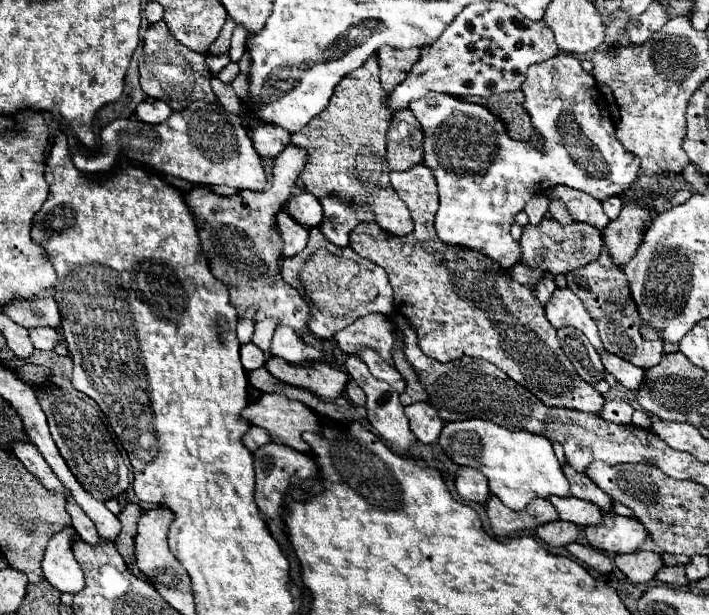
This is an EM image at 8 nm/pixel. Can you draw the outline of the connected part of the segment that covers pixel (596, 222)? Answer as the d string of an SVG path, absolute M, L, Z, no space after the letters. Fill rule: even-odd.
M555 186L547 192L547 198L557 198L561 202L565 202L569 214L573 220L579 220L579 222L587 222L595 228L605 228L609 218L607 214L603 212L601 208L601 202L583 194L583 192L577 192L573 188L567 188L567 186Z

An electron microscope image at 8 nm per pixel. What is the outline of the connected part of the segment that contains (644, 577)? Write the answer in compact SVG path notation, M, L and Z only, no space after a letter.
M633 552L615 556L615 566L631 580L631 582L649 582L655 578L657 570L663 566L661 556L657 552Z

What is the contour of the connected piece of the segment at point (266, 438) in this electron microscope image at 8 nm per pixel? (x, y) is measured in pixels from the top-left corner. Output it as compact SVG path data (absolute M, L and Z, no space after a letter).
M251 426L249 432L243 436L243 444L245 444L251 452L255 452L259 446L263 446L263 444L267 444L267 442L271 442L271 436L269 436L265 430L259 430L259 426Z

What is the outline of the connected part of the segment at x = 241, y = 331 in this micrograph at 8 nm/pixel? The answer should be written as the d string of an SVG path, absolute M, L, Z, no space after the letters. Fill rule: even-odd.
M245 314L245 318L239 318L237 338L245 344L251 340L251 336L253 336L253 318L249 318L249 314Z

